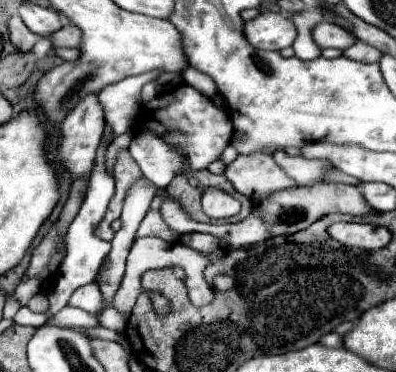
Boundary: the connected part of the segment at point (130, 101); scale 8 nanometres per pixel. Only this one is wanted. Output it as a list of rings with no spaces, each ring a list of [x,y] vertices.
[[[159,70],[138,75],[138,77],[128,77],[120,83],[108,85],[98,93],[98,101],[104,111],[104,121],[112,129],[112,139],[132,131],[132,117],[140,109],[140,89],[144,83],[156,79],[162,72]]]

